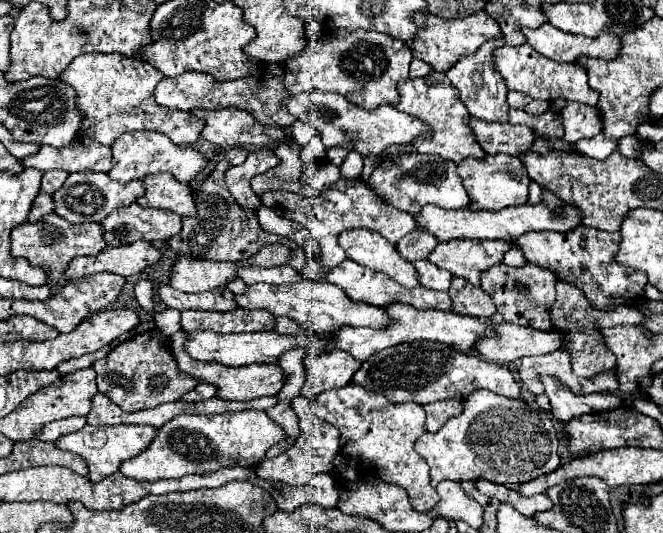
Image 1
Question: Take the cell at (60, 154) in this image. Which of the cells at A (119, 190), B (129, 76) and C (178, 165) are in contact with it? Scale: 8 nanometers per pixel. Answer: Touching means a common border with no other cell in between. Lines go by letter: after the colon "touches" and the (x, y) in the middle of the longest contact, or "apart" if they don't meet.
A: touches (90, 170)
B: touches (95, 139)
C: touches (111, 159)

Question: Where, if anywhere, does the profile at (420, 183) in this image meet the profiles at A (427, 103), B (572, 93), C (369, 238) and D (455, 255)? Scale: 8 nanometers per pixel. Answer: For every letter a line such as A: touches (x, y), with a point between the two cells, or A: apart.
A: touches (437, 155)
B: apart
C: apart
D: apart

